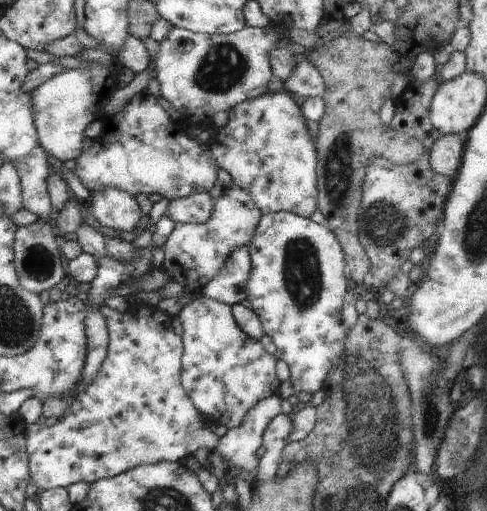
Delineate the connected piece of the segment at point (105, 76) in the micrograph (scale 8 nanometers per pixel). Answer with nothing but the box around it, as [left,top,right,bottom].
[32,62,123,162]

